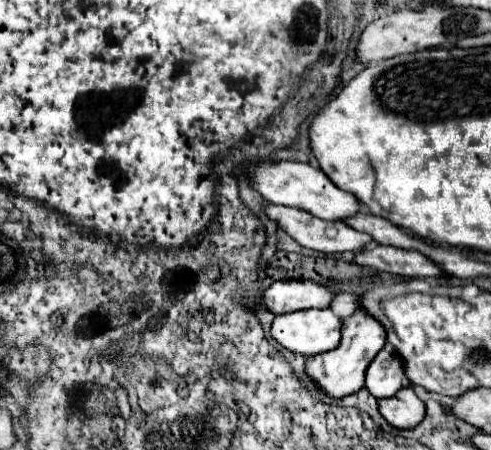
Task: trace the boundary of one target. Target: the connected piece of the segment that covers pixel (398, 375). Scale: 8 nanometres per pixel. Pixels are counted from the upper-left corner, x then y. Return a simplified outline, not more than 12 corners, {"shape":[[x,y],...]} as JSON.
{"shape":[[387,342],[369,364],[365,386],[375,398],[403,388],[403,362]]}

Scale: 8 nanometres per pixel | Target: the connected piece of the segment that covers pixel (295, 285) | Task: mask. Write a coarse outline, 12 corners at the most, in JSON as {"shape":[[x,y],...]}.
{"shape":[[311,280],[265,290],[273,314],[327,308],[335,292]]}

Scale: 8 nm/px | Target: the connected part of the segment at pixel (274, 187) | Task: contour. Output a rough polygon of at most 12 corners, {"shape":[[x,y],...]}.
{"shape":[[257,162],[253,188],[271,204],[347,220],[363,204],[321,168]]}

